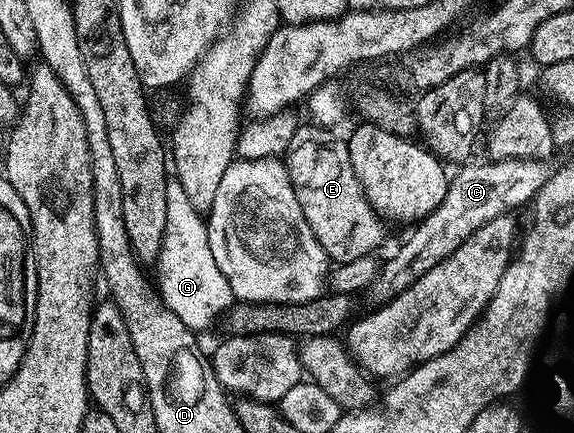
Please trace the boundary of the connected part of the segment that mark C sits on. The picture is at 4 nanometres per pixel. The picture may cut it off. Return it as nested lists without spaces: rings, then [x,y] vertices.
[[[534,158],[517,160],[485,161],[485,163],[462,164],[456,174],[448,180],[445,199],[434,211],[418,222],[417,229],[400,247],[392,261],[383,265],[383,273],[399,283],[400,288],[408,287],[421,275],[433,268],[444,258],[461,249],[463,243],[475,230],[503,213],[526,203],[530,204],[536,193],[544,187],[547,173]]]

